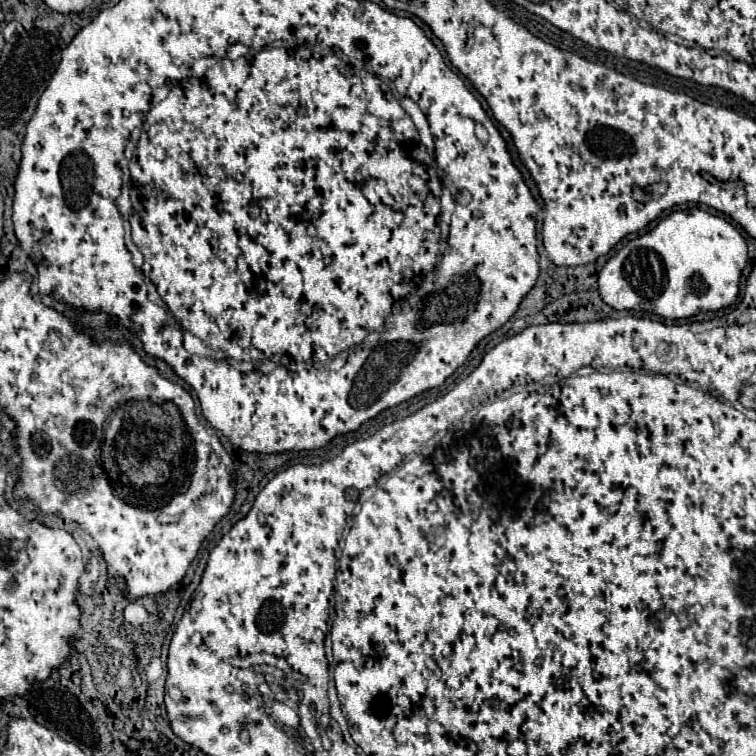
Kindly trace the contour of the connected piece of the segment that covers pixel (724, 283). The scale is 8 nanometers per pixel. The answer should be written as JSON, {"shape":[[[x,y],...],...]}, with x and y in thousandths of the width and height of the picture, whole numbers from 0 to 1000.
{"shape":[[[919,274],[917,279],[890,279],[872,298],[824,324],[792,358],[792,390],[811,409],[853,409],[880,422],[909,422],[933,411],[951,411],[972,401],[978,366],[988,351],[988,321],[983,311],[956,287]]]}

